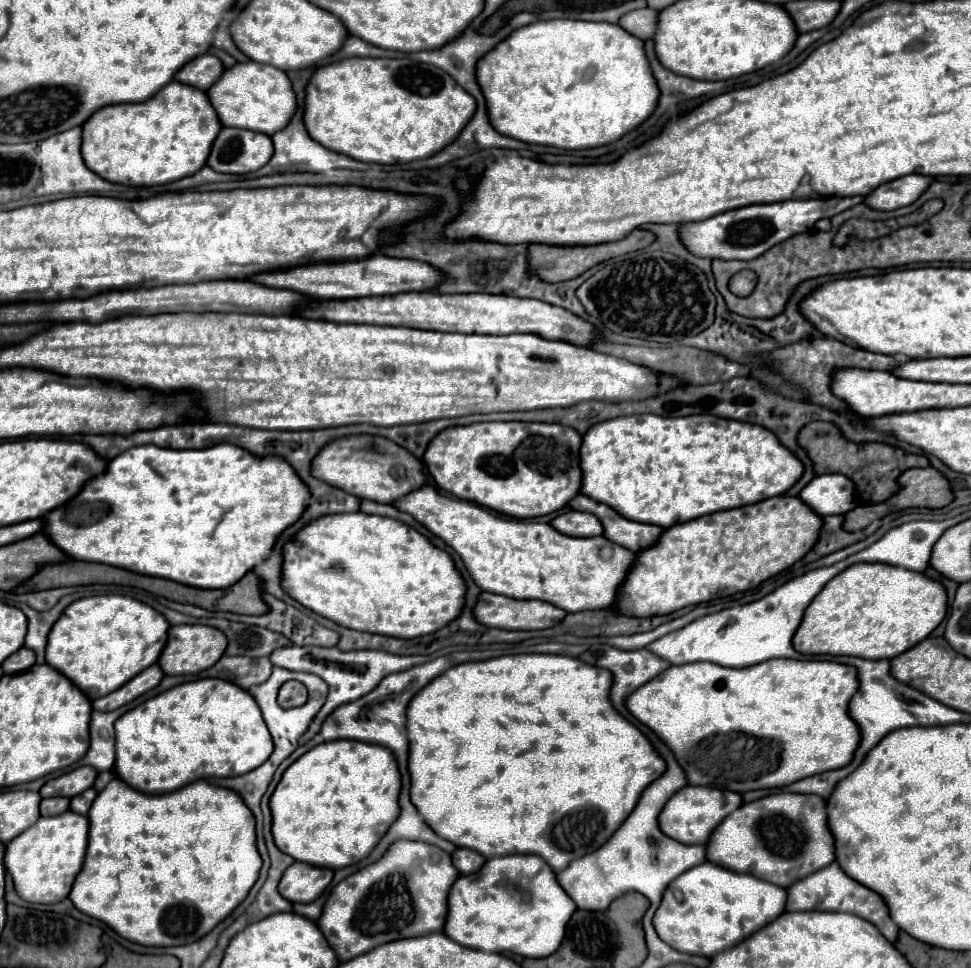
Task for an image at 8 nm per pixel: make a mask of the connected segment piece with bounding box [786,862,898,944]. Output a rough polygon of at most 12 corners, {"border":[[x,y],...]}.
{"border":[[836,862],[794,882],[786,910],[850,912],[898,938],[884,900]]}

